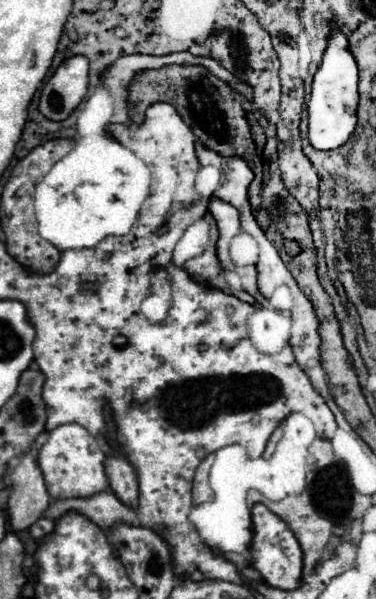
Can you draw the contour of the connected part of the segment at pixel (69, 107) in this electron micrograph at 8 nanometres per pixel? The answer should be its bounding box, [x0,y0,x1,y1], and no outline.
[40,56,88,120]

